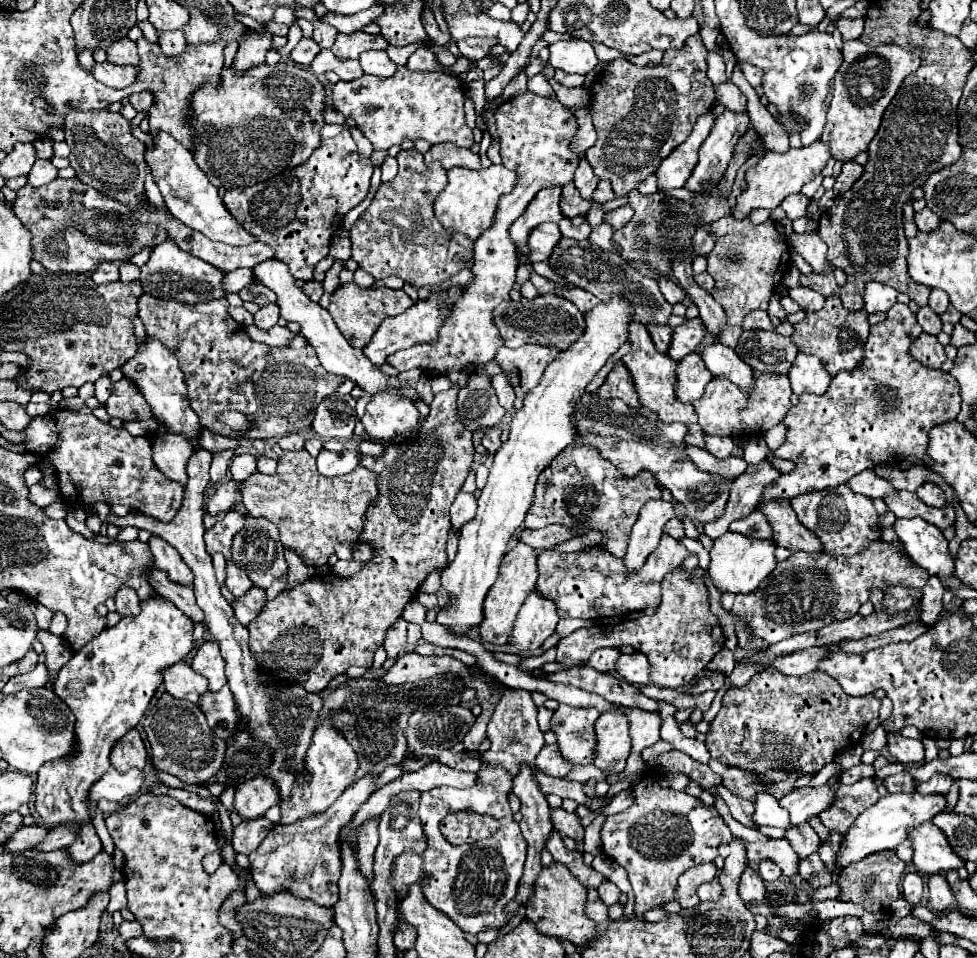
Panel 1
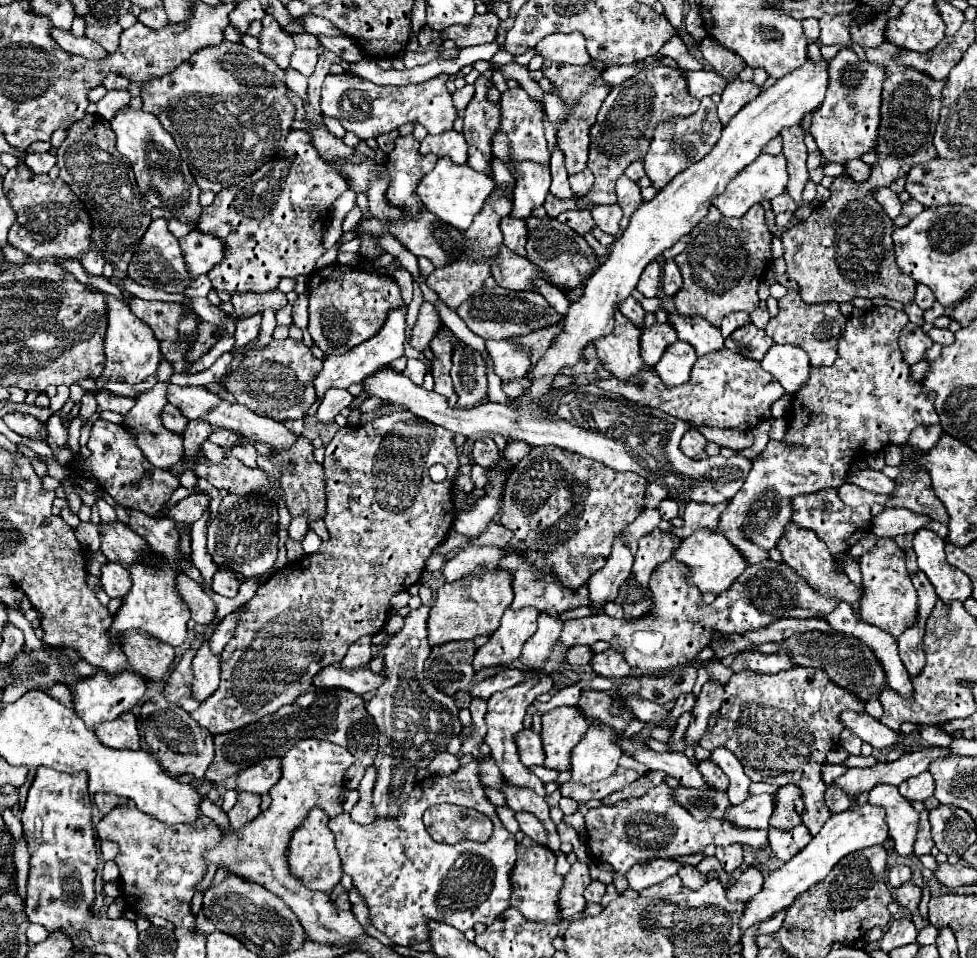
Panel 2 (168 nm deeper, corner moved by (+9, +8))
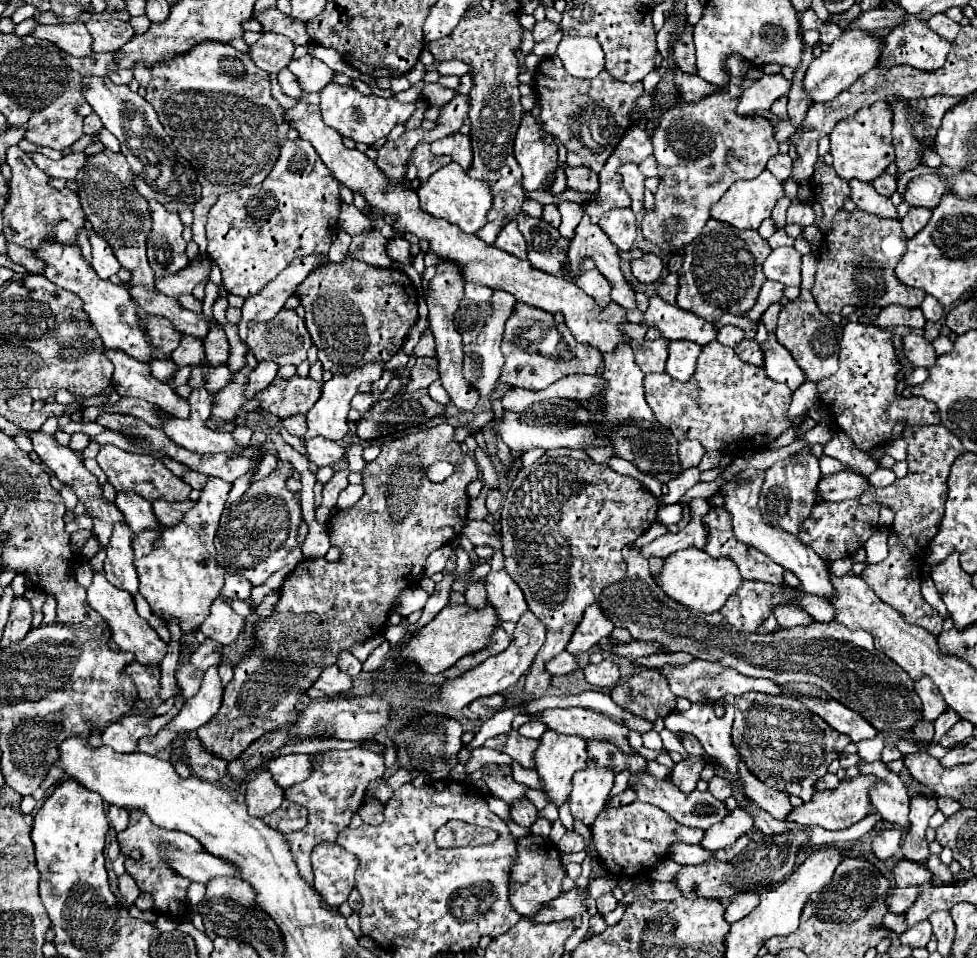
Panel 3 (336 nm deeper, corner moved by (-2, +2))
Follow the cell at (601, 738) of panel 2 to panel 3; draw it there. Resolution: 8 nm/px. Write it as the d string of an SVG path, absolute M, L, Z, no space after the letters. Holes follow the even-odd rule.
M596 765L596 767L586 767L582 771L576 771L572 777L574 789L570 793L572 815L582 819L584 825L590 827L610 797L614 777L616 773L612 767Z

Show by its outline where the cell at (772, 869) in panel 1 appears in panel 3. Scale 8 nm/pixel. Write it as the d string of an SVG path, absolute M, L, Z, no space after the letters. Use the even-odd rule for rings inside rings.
M738 893L736 899L732 899L732 903L726 907L726 921L734 923L742 917L746 917L752 909L756 909L760 897L756 893Z

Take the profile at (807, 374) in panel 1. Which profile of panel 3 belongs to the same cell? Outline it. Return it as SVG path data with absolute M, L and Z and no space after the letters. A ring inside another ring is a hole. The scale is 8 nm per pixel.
M774 335L762 343L764 351L764 369L766 375L778 383L786 383L792 391L796 391L802 383L806 383L804 371L796 365L786 347L782 347Z

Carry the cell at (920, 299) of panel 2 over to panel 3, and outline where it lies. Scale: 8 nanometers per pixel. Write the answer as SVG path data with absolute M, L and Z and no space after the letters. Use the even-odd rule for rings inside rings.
M926 295L926 299L924 299L924 303L920 305L920 309L922 309L922 313L924 313L924 317L926 317L928 321L940 321L940 319L944 317L944 307L942 307L940 301L936 301L932 295Z

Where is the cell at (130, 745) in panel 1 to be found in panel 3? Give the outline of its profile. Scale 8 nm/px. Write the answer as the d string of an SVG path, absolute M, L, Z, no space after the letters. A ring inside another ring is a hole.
M176 701L174 707L165 715L159 717L144 717L144 715L124 715L120 721L110 723L104 733L104 745L110 745L118 753L138 751L140 737L156 735L166 723L169 723L180 711L183 701Z

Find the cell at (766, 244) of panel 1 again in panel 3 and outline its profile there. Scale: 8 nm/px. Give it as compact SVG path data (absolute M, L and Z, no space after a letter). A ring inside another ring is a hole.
M714 217L708 219L704 233L684 249L684 265L678 269L680 291L676 305L684 311L692 311L710 323L716 323L724 313L734 313L742 317L748 313L756 299L762 283L766 281L762 273L762 263L770 255L770 245L750 229L732 229Z

